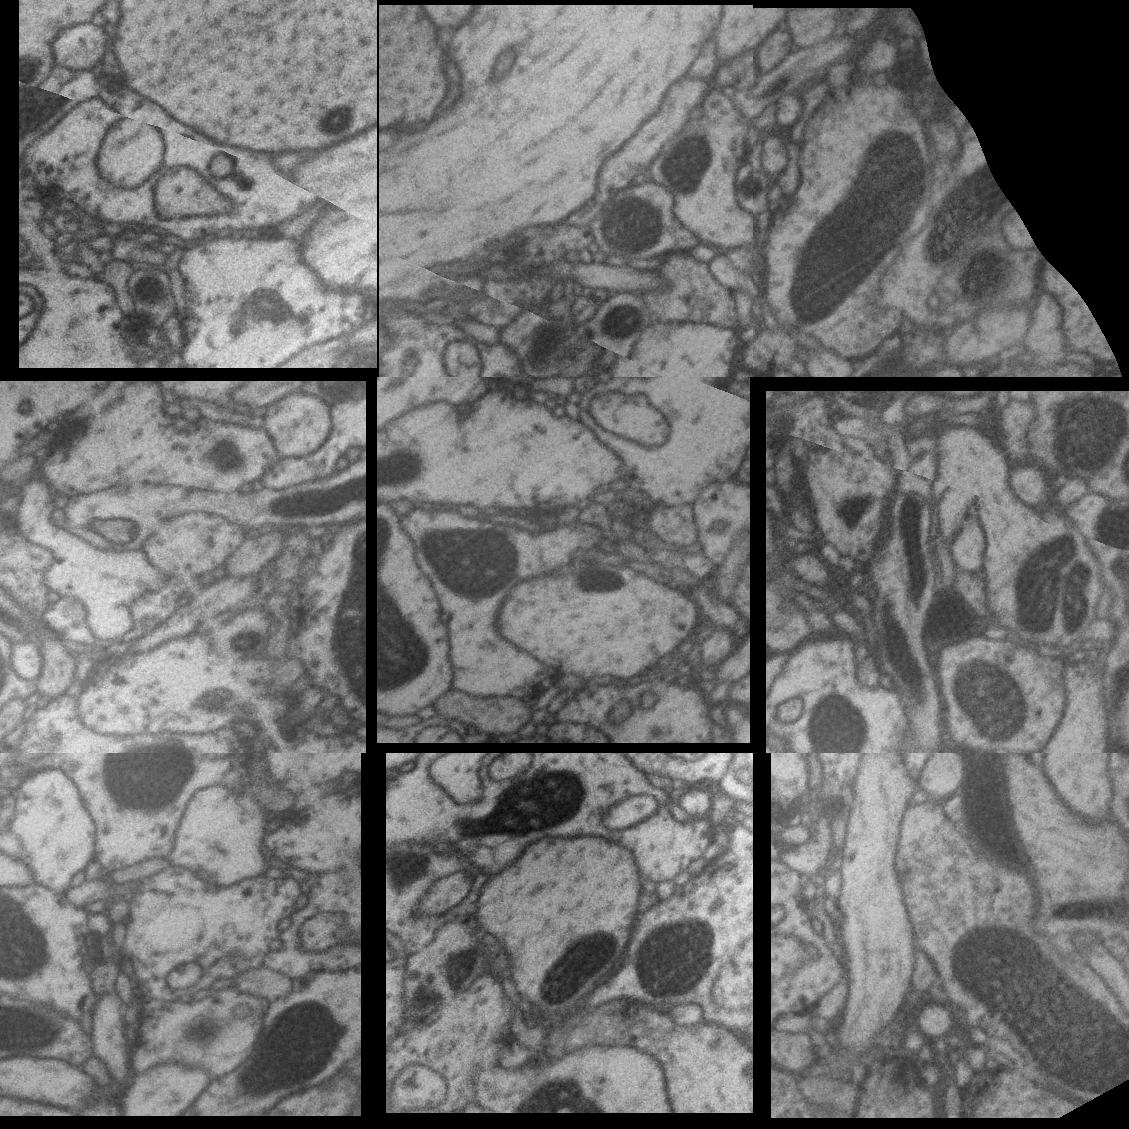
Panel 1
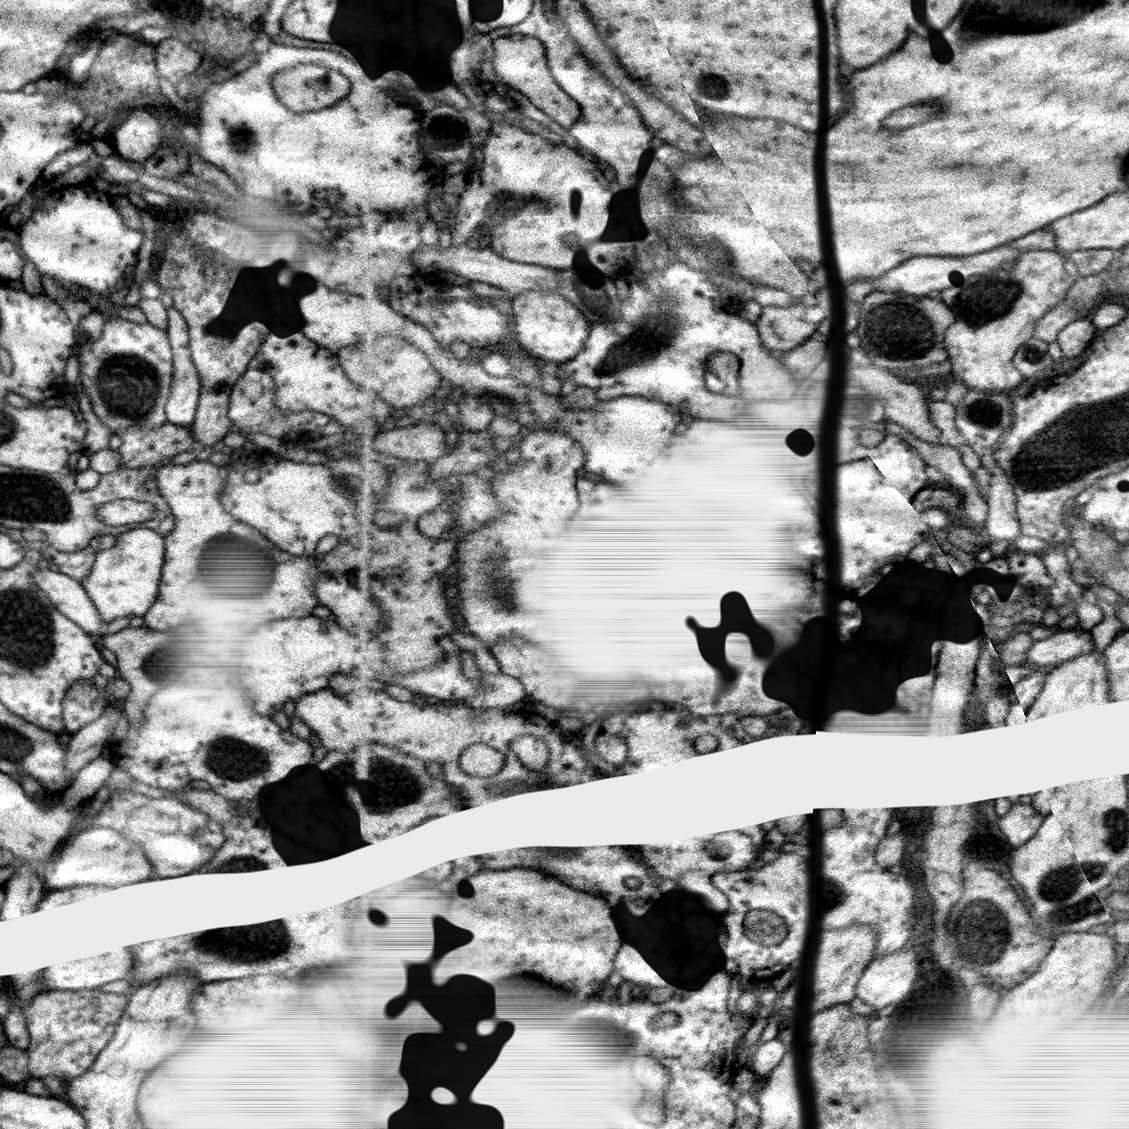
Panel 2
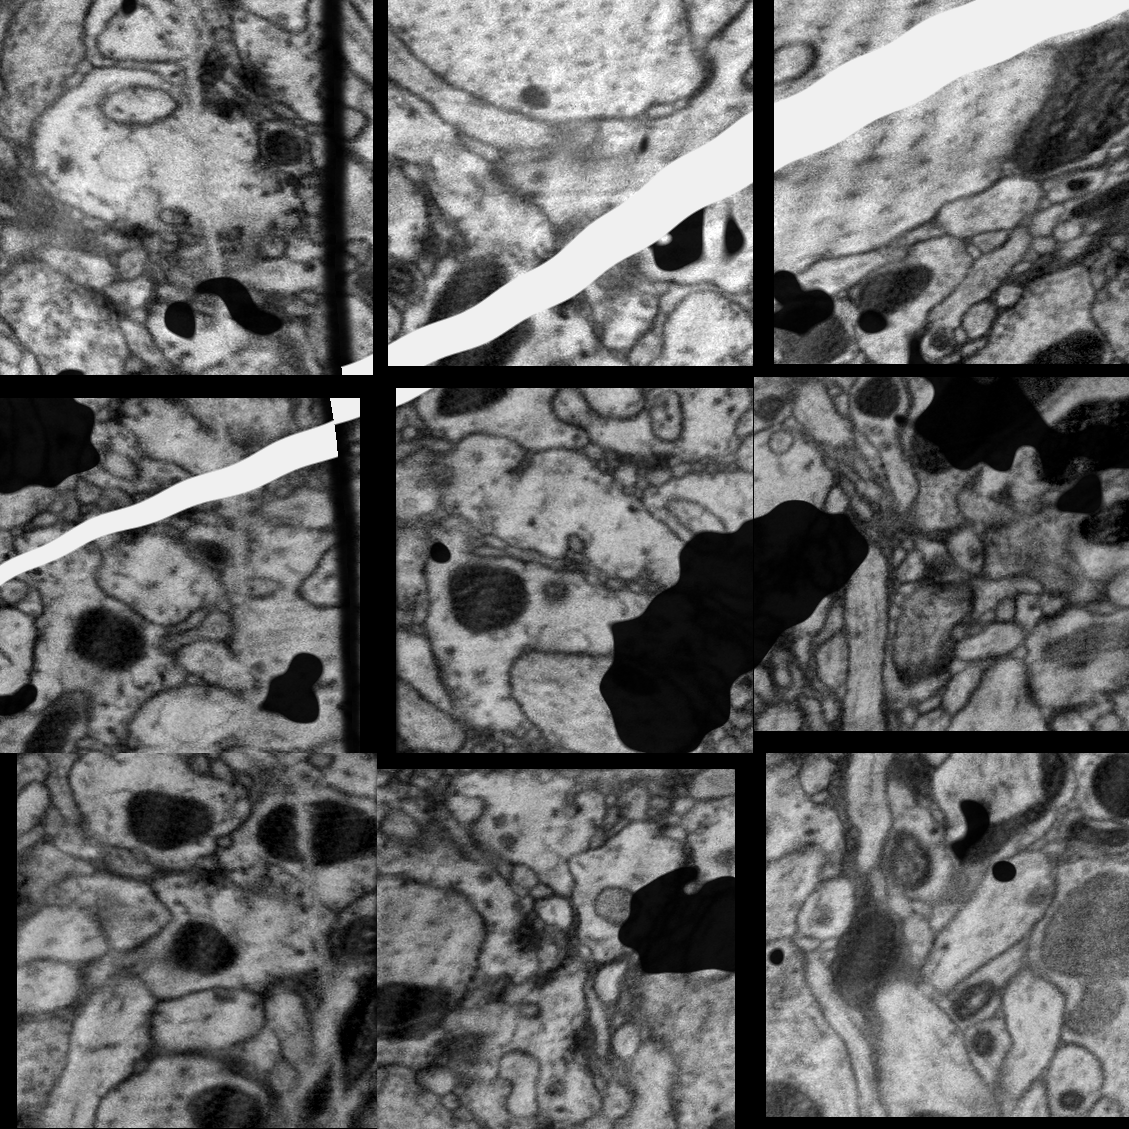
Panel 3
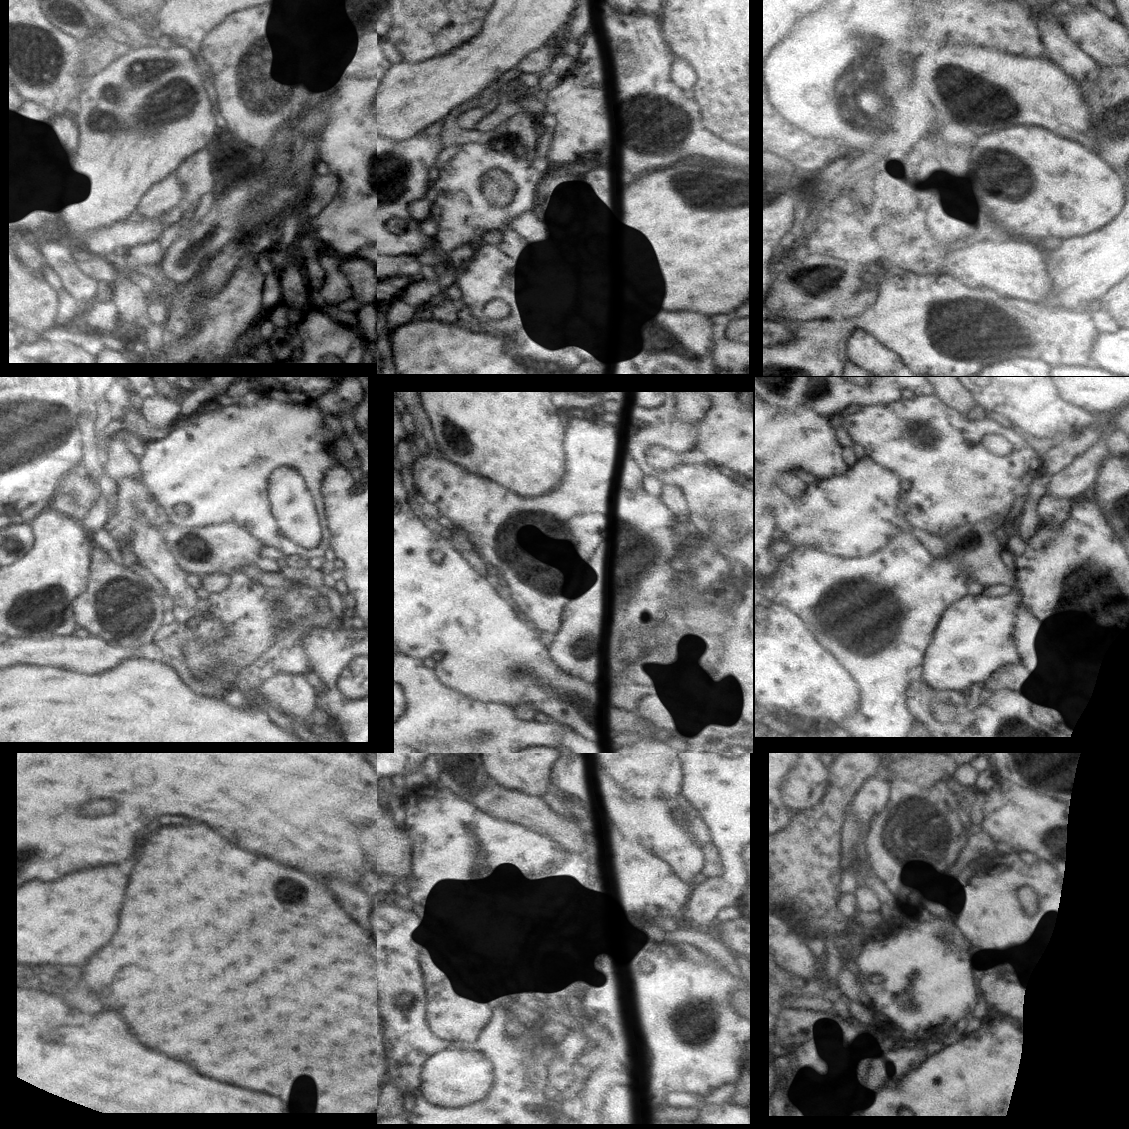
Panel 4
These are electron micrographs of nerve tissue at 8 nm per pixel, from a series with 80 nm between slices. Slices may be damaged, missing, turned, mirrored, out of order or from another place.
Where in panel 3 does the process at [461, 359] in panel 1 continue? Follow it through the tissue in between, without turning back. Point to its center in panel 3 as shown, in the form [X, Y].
[704, 337]

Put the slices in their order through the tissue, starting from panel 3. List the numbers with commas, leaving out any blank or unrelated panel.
3, 2, 4, 1

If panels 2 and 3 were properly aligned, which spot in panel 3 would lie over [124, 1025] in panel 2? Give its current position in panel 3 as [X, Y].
[73, 1054]

